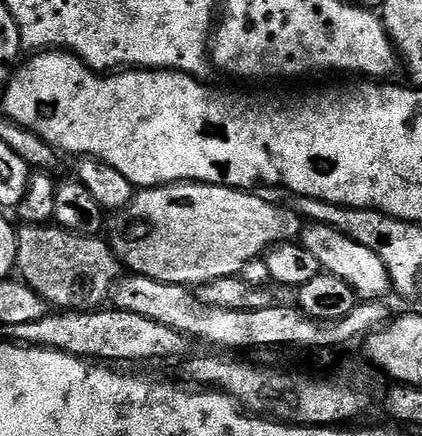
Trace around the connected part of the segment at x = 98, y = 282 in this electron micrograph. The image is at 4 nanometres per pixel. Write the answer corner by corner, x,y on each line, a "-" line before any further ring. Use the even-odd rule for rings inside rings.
55,224
47,226
21,225
16,232
19,277
42,296
49,307
66,310
94,310
109,301
112,287
122,277
120,259
112,253
103,237
87,238
61,230

